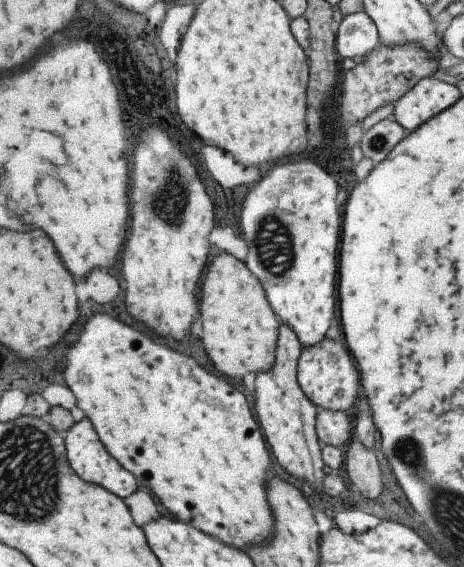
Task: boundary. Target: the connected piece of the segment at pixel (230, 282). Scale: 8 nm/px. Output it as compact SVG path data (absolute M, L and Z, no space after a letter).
M219 255L209 267L203 285L201 341L214 367L229 379L243 380L247 375L269 371L276 365L277 337L280 323L276 310L269 302L264 285L243 261L233 255Z

